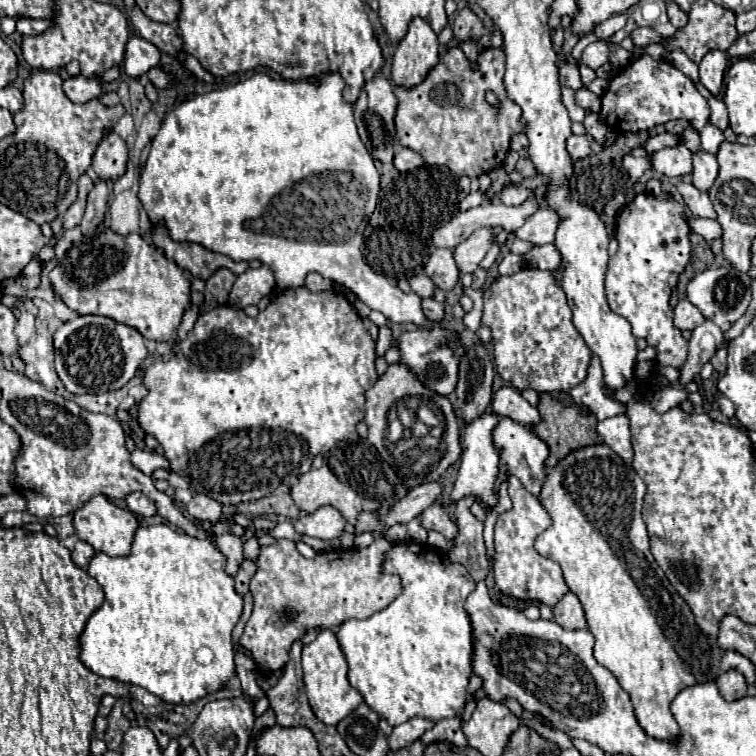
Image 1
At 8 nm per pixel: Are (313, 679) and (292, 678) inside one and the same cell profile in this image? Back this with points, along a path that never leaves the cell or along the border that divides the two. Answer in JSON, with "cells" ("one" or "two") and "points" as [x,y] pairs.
{"cells":"two","points":[[304,645],[301,651],[301,665],[303,668],[304,690],[306,691],[310,708],[312,708],[320,722],[335,726]]}

